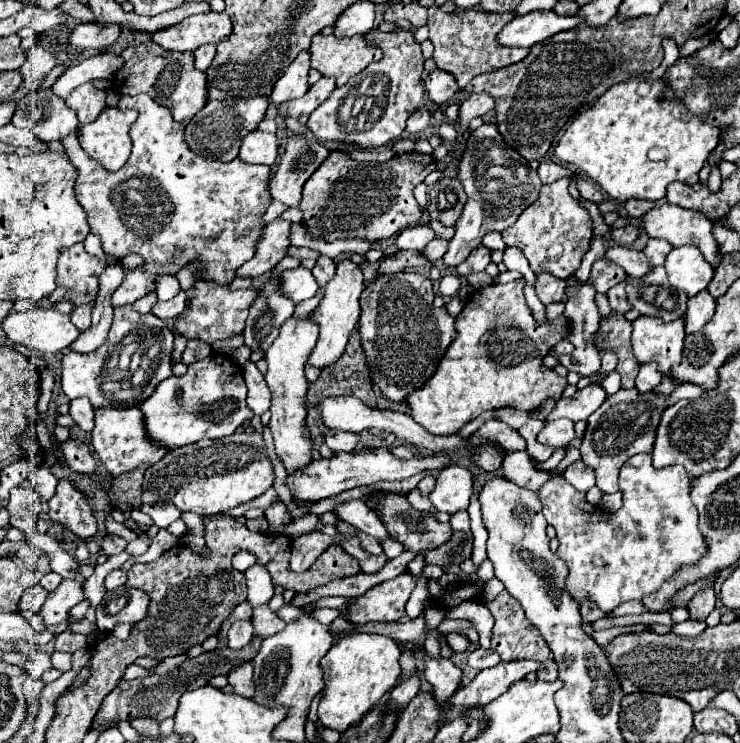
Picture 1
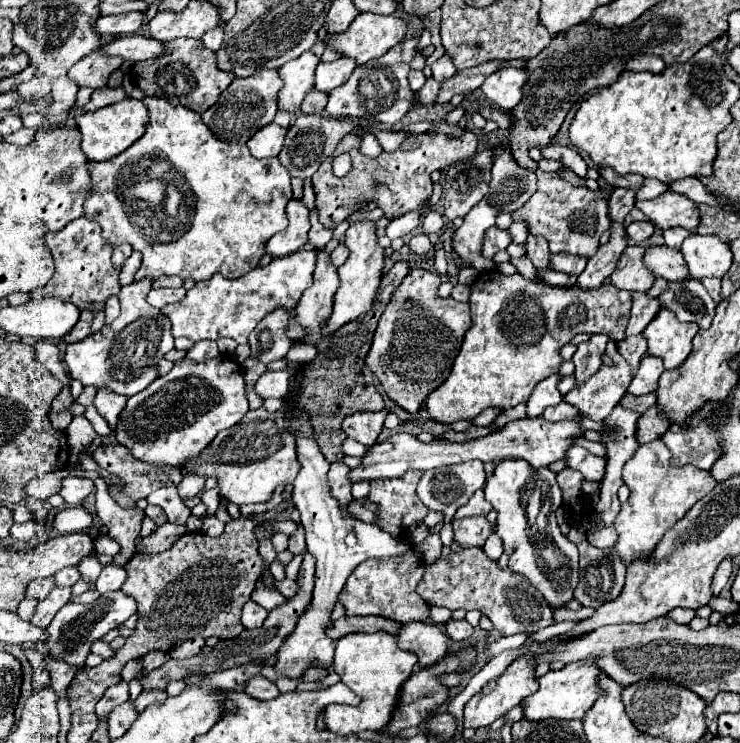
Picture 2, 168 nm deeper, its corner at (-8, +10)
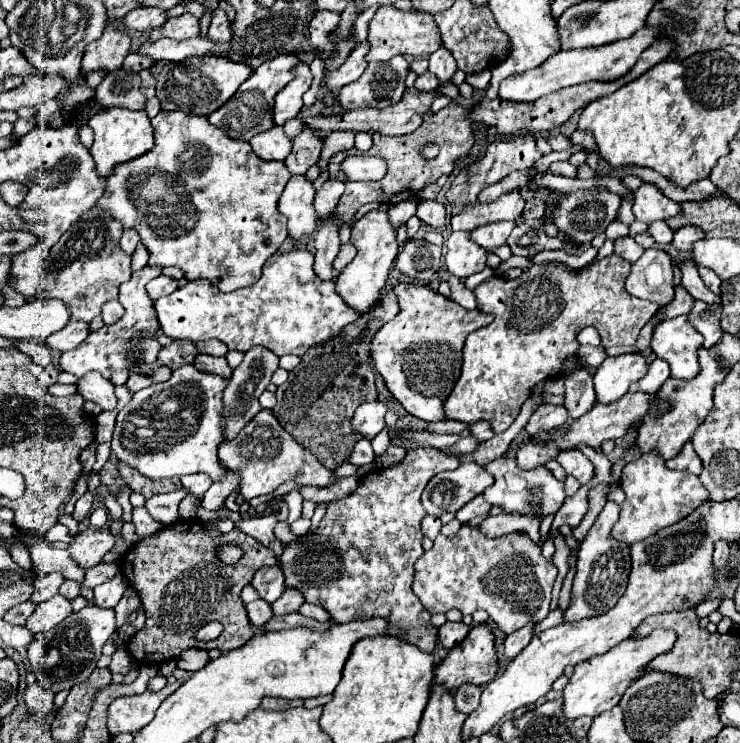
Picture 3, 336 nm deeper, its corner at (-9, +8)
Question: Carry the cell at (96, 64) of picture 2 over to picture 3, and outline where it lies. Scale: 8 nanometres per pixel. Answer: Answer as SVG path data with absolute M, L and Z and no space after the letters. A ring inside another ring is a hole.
M109 24L103 30L103 36L91 44L87 44L83 62L81 62L81 74L83 78L91 72L105 70L105 72L115 72L121 68L125 56L129 54L131 38L125 34L123 28Z

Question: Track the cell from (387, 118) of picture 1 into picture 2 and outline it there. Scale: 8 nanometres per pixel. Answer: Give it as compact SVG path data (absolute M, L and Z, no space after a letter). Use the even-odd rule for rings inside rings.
M408 38L394 48L390 48L384 56L374 58L362 66L356 66L350 80L330 92L330 100L326 104L326 114L332 118L352 116L352 118L366 118L376 120L388 128L396 126L400 118L410 110L414 92L408 84L408 70L410 68L424 68L424 56L416 54L416 42L418 38Z

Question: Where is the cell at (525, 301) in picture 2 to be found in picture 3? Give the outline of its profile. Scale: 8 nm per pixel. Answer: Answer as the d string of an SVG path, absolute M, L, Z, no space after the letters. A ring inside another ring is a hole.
M611 254L603 260L593 262L593 266L587 272L581 272L581 276L575 272L565 272L561 266L537 264L527 268L515 280L491 276L485 282L481 282L473 290L477 296L477 308L485 314L493 314L495 320L489 326L479 328L467 336L463 348L461 376L453 386L449 398L445 400L445 418L459 420L469 426L479 420L487 420L495 434L507 430L517 418L521 404L527 400L529 390L541 380L559 376L561 362L569 356L575 356L579 348L577 334L587 326L599 330L605 348L633 346L639 336L639 330L651 320L659 306L647 300L639 300L623 290L623 282L629 274L629 268L631 264L627 260Z

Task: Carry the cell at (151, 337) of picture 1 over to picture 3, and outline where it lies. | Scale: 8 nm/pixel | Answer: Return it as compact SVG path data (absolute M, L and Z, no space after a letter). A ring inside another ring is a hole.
M145 266L143 270L139 270L139 274L131 274L131 280L127 280L123 286L119 286L119 302L125 308L125 316L115 322L113 326L103 326L97 332L91 332L87 336L87 340L83 344L79 344L75 350L63 352L59 366L65 372L75 374L77 378L85 376L87 372L99 372L105 378L111 378L113 372L119 370L129 370L129 372L137 372L141 374L141 362L151 366L157 360L157 354L161 352L161 344L157 342L157 332L161 330L159 320L157 320L157 312L153 308L151 298L145 292L145 284L153 278L157 278L161 274L161 268L149 268Z

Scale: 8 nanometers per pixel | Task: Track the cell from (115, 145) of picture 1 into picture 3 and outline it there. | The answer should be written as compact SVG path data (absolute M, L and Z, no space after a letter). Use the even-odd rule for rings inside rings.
M109 108L101 110L99 114L93 114L87 122L95 132L95 142L91 146L91 156L97 164L97 174L107 176L113 166L127 162L131 158L137 158L139 154L145 154L153 146L153 126L149 122L149 116L145 110L121 110L121 108Z

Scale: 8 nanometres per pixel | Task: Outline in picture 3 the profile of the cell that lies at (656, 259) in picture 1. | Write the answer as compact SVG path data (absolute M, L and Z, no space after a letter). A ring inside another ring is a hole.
M683 226L683 228L677 228L675 234L673 234L673 246L679 250L679 252L689 252L693 242L701 240L703 238L703 232L695 226Z

